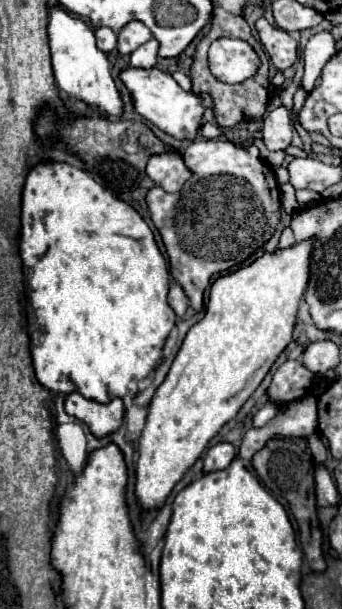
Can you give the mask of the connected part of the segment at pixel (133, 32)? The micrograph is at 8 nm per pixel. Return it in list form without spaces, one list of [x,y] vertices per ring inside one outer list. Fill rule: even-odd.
[[[138,20],[128,22],[122,28],[122,32],[118,34],[118,52],[120,54],[132,54],[138,46],[148,42],[150,38],[152,38],[152,34],[148,32],[148,28],[144,24],[140,24]]]

